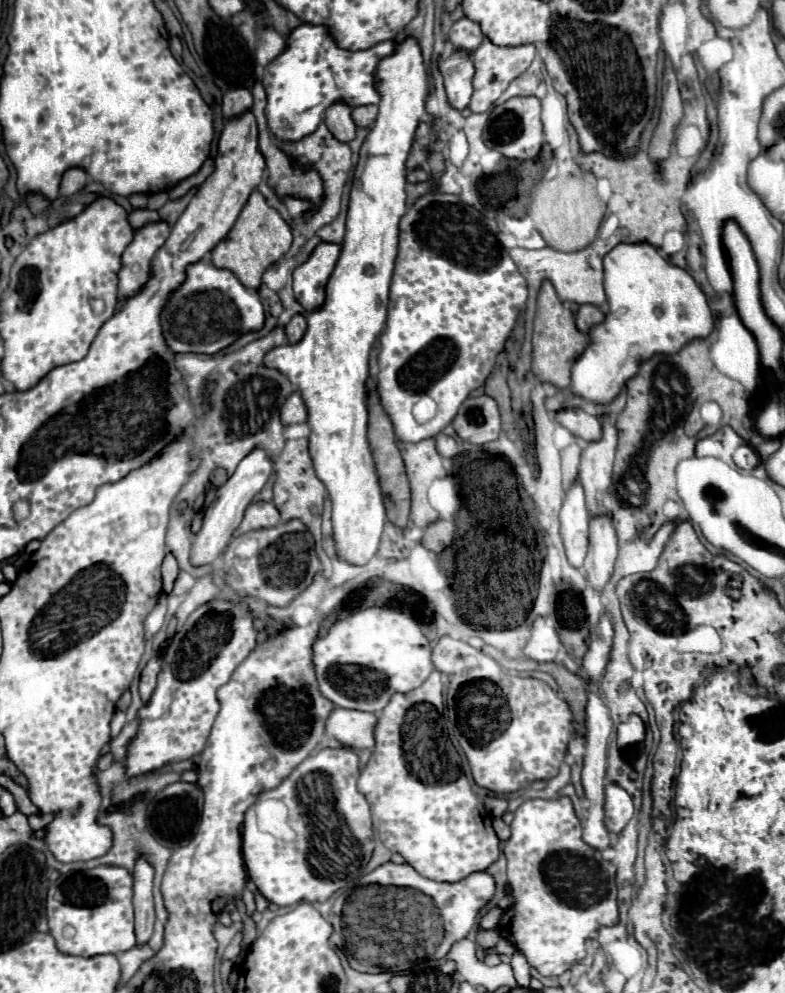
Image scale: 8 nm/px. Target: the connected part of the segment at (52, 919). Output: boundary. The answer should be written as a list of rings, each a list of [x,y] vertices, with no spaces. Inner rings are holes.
[[[98,864],[82,872],[60,876],[48,890],[46,916],[50,934],[64,954],[92,958],[132,950],[136,946],[132,874],[122,866]]]

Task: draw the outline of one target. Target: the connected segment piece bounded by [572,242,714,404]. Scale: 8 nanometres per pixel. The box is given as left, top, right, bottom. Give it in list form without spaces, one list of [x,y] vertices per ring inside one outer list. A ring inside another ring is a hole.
[[[622,242],[604,256],[604,292],[610,310],[606,312],[604,322],[590,328],[586,334],[588,346],[572,366],[572,392],[588,402],[606,404],[614,400],[628,378],[636,374],[640,362],[646,362],[654,354],[676,354],[688,342],[692,342],[692,338],[708,338],[714,330],[714,318],[708,308],[708,300],[694,278],[686,270],[664,260],[658,248],[648,242]]]

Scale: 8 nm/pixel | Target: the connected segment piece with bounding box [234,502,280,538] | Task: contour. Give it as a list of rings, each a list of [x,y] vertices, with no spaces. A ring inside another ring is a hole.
[[[256,502],[256,504],[250,504],[248,510],[244,512],[244,520],[242,524],[236,528],[234,532],[234,538],[236,536],[242,536],[246,532],[252,532],[252,530],[260,530],[260,528],[272,528],[280,522],[280,512],[276,510],[274,504],[270,502]]]

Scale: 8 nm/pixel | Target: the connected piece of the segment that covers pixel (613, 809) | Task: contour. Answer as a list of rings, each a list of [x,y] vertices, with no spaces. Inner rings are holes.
[[[606,784],[606,828],[610,832],[622,832],[622,828],[630,822],[630,818],[634,816],[634,804],[632,804],[632,796],[618,784]]]

